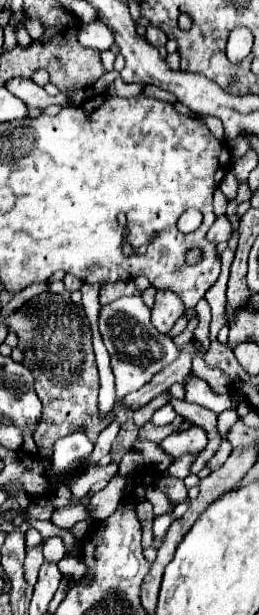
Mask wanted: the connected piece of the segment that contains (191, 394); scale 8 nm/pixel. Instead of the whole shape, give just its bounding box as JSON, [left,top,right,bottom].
[183,373,237,413]

